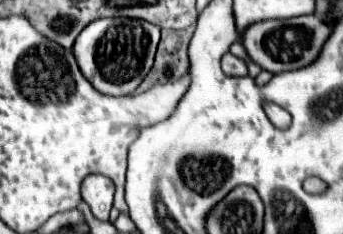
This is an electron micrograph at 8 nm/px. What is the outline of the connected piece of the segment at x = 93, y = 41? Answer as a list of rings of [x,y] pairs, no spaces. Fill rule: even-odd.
[[[101,17],[89,23],[77,37],[73,53],[81,73],[105,95],[129,95],[153,67],[159,43],[159,27],[133,17]]]

